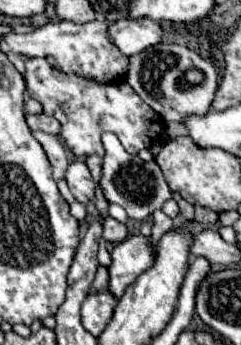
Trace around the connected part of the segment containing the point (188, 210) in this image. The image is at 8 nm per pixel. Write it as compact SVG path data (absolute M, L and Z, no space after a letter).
M178 192L173 193L173 199L177 200L181 215L188 221L194 221L194 206L183 199Z

